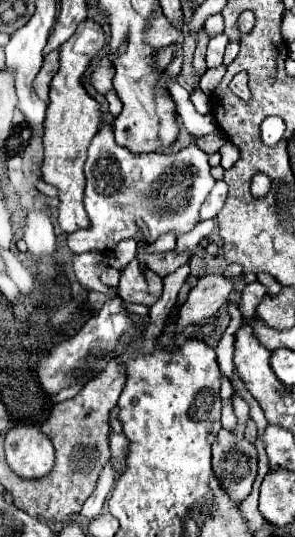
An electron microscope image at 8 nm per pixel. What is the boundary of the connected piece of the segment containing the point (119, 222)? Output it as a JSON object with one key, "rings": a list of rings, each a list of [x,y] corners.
{"rings":[[[102,125],[100,133],[92,139],[84,173],[84,207],[90,227],[68,235],[68,247],[74,253],[110,253],[120,241],[142,235],[136,219],[146,223],[148,243],[170,231],[180,237],[200,223],[200,207],[216,183],[210,175],[208,155],[198,149],[196,141],[178,153],[132,153],[114,143],[110,125]]]}

